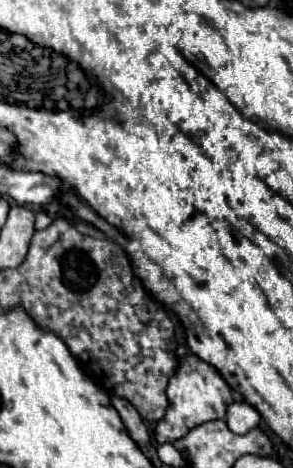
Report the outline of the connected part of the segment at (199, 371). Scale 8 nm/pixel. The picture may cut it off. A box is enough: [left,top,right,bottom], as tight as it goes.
[154,345,232,445]

